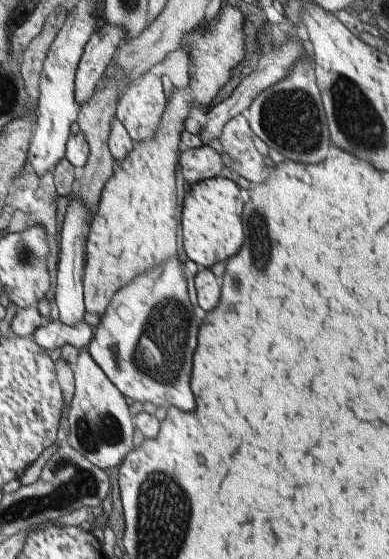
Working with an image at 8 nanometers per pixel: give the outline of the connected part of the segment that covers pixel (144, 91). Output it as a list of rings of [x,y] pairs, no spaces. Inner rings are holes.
[[[150,72],[130,83],[130,88],[117,102],[117,118],[129,136],[136,141],[152,139],[159,131],[165,113],[166,93],[160,77]]]

